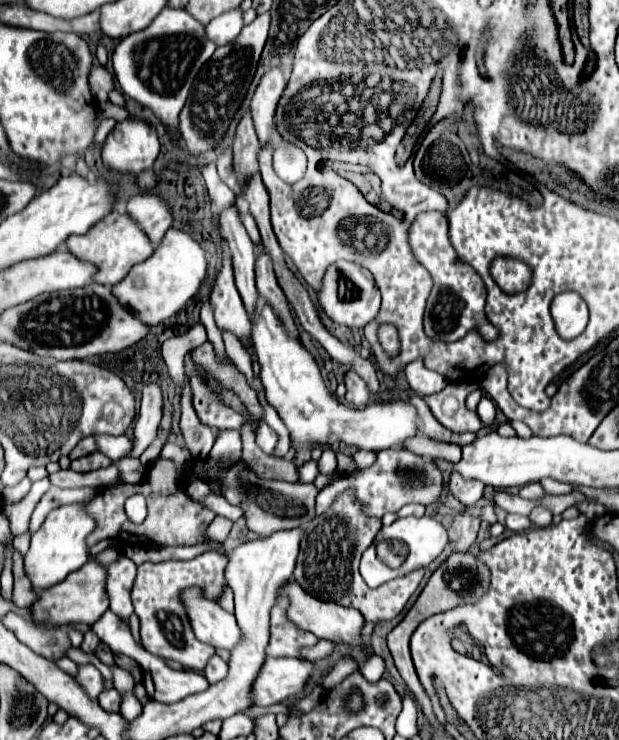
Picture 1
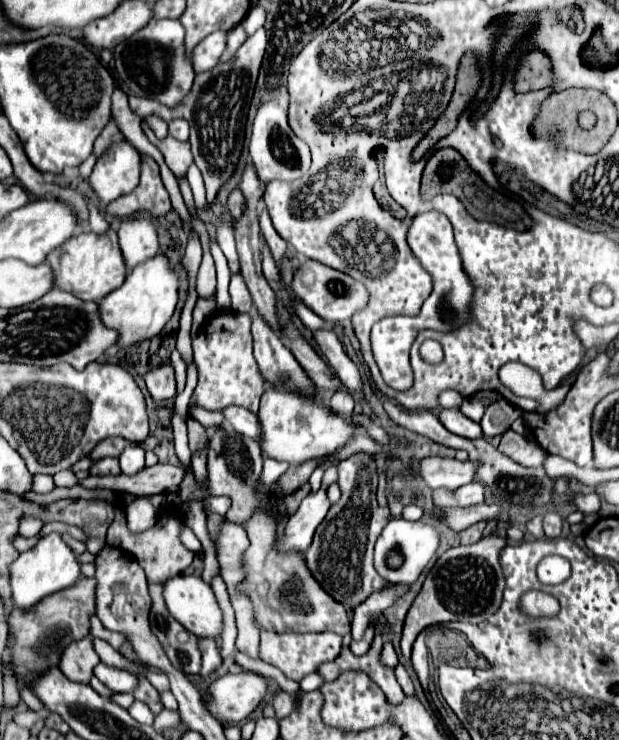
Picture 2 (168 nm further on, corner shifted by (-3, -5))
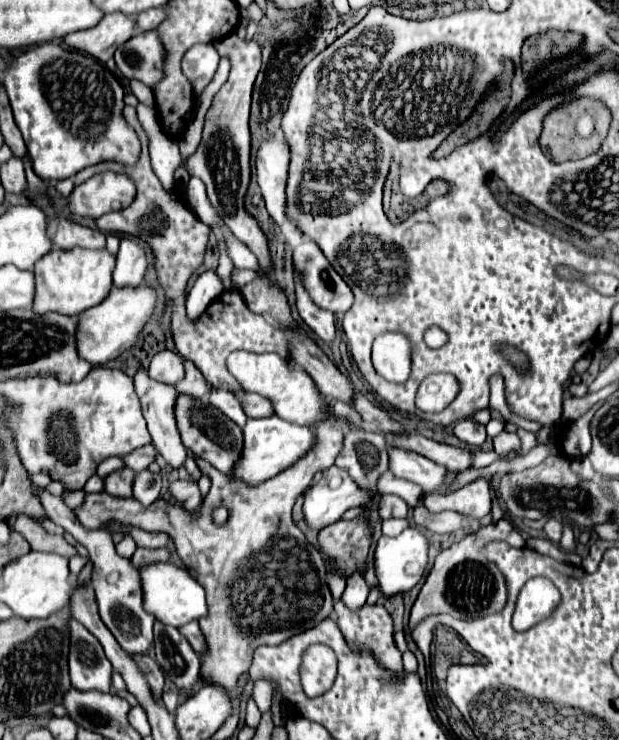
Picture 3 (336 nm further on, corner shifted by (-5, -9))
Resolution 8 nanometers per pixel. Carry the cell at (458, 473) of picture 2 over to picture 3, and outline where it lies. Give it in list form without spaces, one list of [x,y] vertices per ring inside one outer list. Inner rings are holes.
[[[389,447],[389,459],[393,475],[417,483],[423,493],[437,493],[447,489],[449,485],[447,475],[451,471],[439,463],[433,463],[427,457],[421,457],[419,453],[395,451],[395,447]]]

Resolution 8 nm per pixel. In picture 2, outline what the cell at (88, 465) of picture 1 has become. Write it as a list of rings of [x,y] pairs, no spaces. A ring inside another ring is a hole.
[[[101,459],[101,461],[95,461],[91,471],[91,475],[119,475],[121,469],[119,469],[119,459]]]

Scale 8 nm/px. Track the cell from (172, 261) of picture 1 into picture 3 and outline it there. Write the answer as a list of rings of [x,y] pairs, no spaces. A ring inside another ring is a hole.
[[[141,283],[139,287],[113,287],[111,295],[107,295],[103,303],[79,315],[79,355],[83,355],[83,359],[87,359],[91,365],[101,365],[117,359],[137,343],[145,325],[153,317],[155,305],[157,291],[147,283]]]

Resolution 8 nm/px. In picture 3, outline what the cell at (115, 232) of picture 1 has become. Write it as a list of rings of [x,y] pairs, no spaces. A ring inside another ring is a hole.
[[[73,247],[69,251],[53,249],[39,263],[35,263],[35,281],[37,281],[37,297],[33,309],[43,311],[59,311],[63,315],[81,315],[89,307],[101,303],[109,291],[113,289],[111,273],[115,269],[115,255],[107,249],[83,249]]]

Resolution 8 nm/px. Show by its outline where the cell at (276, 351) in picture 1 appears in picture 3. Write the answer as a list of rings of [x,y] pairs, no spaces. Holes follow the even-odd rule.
[[[279,415],[263,417],[263,419],[249,419],[247,427],[243,427],[243,459],[239,461],[239,467],[231,473],[235,479],[241,479],[245,483],[263,483],[293,463],[297,463],[301,457],[305,457],[317,443],[315,433],[309,427],[301,427],[295,423],[289,423],[281,419]]]

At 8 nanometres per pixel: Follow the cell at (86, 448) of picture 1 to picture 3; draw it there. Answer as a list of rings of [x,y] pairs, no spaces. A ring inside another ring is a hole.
[[[145,445],[145,447],[139,447],[139,449],[131,451],[129,455],[121,457],[121,459],[123,459],[123,463],[125,463],[129,469],[141,471],[141,469],[147,469],[147,467],[149,467],[149,463],[155,459],[155,455],[157,455],[155,447],[153,447],[153,445]]]

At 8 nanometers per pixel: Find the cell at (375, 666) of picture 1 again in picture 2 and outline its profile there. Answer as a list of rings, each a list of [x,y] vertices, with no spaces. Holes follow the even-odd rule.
[[[385,641],[385,647],[383,647],[383,657],[381,657],[381,661],[383,661],[383,665],[387,665],[387,667],[395,667],[395,665],[399,663],[397,651],[395,651],[395,647],[393,647],[393,643],[391,643],[391,641]]]

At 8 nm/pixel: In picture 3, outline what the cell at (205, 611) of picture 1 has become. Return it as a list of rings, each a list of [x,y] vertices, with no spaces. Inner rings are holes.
[[[153,563],[151,567],[139,569],[143,579],[143,591],[145,591],[145,607],[151,611],[161,623],[183,627],[191,621],[199,621],[207,617],[207,603],[205,603],[205,591],[199,585],[197,579],[193,579],[185,569],[175,567],[173,563]]]

